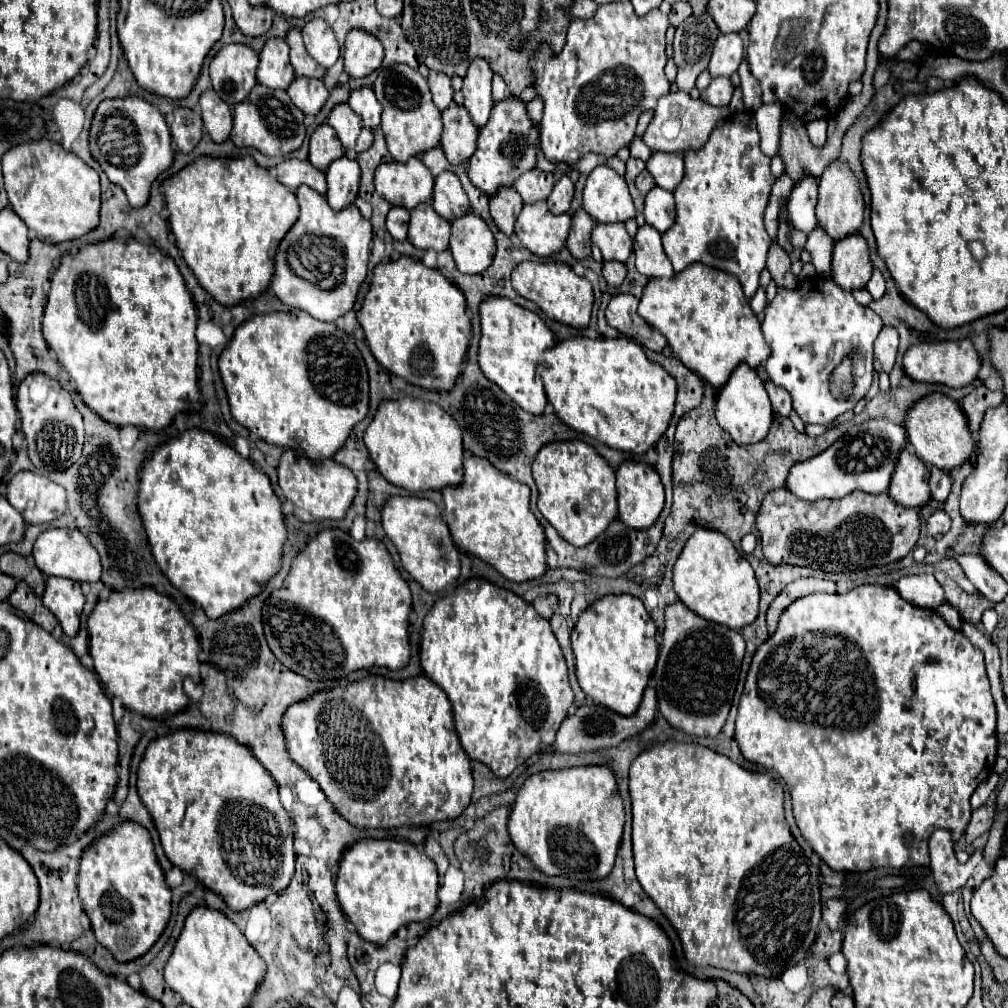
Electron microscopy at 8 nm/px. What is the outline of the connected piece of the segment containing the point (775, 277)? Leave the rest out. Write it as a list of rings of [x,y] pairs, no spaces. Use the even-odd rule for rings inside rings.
[[[778,243],[770,245],[768,251],[768,263],[766,269],[772,275],[772,281],[780,287],[780,289],[794,289],[798,285],[798,277],[792,275],[790,271],[790,257],[786,251],[782,251],[778,247]]]

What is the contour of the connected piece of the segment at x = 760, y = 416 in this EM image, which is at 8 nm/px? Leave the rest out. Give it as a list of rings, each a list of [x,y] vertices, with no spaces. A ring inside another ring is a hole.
[[[740,363],[732,371],[728,383],[720,389],[720,393],[716,397],[716,419],[718,419],[718,425],[736,443],[758,443],[758,441],[766,439],[768,429],[774,421],[774,411],[772,411],[772,405],[766,395],[762,379],[746,363]]]

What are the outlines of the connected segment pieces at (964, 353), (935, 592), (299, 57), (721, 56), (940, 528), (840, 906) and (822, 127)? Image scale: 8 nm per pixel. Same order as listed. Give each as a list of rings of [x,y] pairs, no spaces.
[[[970,339],[940,341],[940,343],[918,343],[912,345],[904,355],[904,371],[908,377],[920,383],[938,383],[948,387],[964,387],[976,381],[980,371],[980,357]]]
[[[930,573],[904,575],[896,583],[896,589],[902,595],[902,599],[910,601],[912,605],[924,607],[924,609],[938,609],[940,605],[946,603],[942,585]]]
[[[292,29],[288,33],[286,41],[290,45],[290,63],[298,77],[314,77],[314,79],[326,77],[326,69],[322,65],[318,65],[316,61],[312,61],[312,57],[308,57],[304,43],[302,43],[302,35],[298,29]]]
[[[732,33],[732,35],[720,35],[714,51],[712,51],[712,59],[708,65],[708,71],[712,77],[730,77],[732,73],[738,71],[738,65],[742,61],[742,39],[740,35]]]
[[[936,511],[932,513],[932,517],[928,519],[928,525],[926,525],[928,533],[930,535],[938,535],[938,533],[946,533],[950,529],[950,517],[944,513],[944,511]]]
[[[828,899],[822,909],[822,921],[830,929],[838,929],[842,925],[842,915],[844,915],[846,903],[842,899]]]
[[[820,119],[820,121],[810,121],[810,123],[806,125],[808,137],[810,137],[810,141],[812,141],[816,147],[824,147],[824,143],[826,143],[826,127],[828,127],[828,123],[826,123],[824,119]]]

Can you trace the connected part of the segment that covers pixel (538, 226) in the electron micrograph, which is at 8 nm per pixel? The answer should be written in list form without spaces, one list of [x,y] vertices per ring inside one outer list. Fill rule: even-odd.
[[[538,201],[524,205],[516,221],[516,235],[534,255],[550,257],[564,249],[570,223],[570,215],[552,215],[546,201]]]

